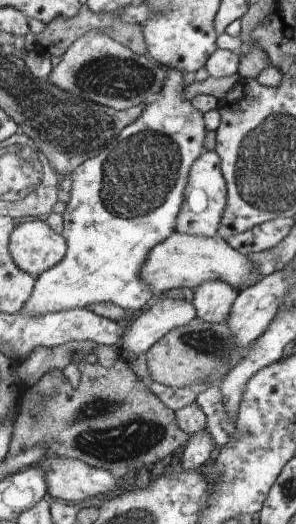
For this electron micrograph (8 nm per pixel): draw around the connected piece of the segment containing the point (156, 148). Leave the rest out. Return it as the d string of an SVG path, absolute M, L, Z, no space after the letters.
M176 67L166 70L163 89L144 107L140 118L125 127L118 139L105 147L100 155L87 159L72 171L71 196L63 212L62 235L67 239L67 255L62 262L36 278L35 289L20 313L46 315L68 309L86 309L104 302L115 303L127 311L138 311L154 296L152 289L144 283L142 269L150 251L175 232L190 169L205 152L207 128L204 127L204 115L184 97L184 73Z

